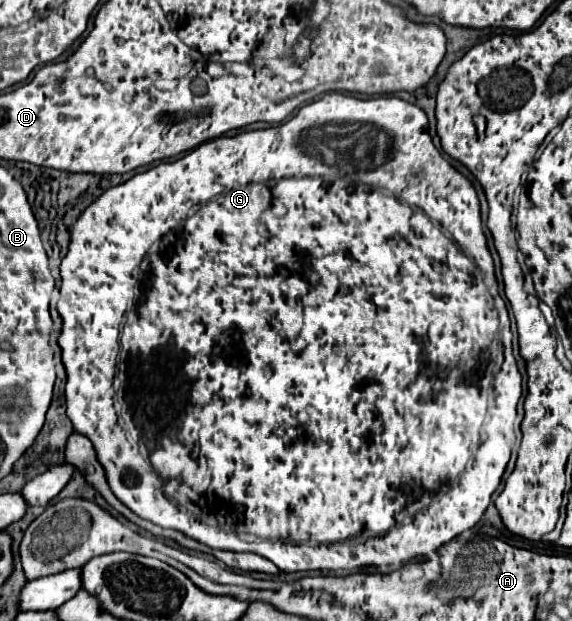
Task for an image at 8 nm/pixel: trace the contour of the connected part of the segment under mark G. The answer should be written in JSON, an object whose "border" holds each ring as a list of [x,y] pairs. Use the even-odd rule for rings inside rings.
{"border":[[[326,93],[324,97],[308,103],[306,107],[302,107],[294,117],[290,117],[284,125],[280,127],[268,127],[268,129],[252,129],[252,131],[242,131],[234,137],[220,137],[220,139],[212,139],[212,141],[206,141],[202,143],[200,147],[196,147],[194,151],[190,151],[188,155],[176,159],[176,161],[170,161],[170,163],[160,163],[144,173],[138,173],[134,175],[132,179],[128,179],[126,183],[122,185],[116,185],[116,187],[110,187],[104,195],[100,195],[76,221],[74,229],[72,229],[72,239],[70,239],[70,251],[68,255],[62,259],[62,265],[60,265],[60,275],[62,275],[62,287],[60,287],[60,301],[58,301],[58,313],[62,315],[64,319],[64,327],[62,327],[62,335],[58,337],[58,343],[62,347],[62,363],[66,367],[66,407],[68,407],[68,417],[74,425],[74,431],[86,435],[92,443],[94,443],[94,449],[98,453],[98,461],[102,463],[104,471],[106,471],[106,479],[110,483],[110,489],[114,491],[114,495],[124,503],[128,505],[134,513],[138,513],[140,517],[156,523],[156,525],[162,525],[162,527],[168,527],[168,529],[176,529],[176,531],[182,531],[186,533],[188,537],[212,547],[212,549],[224,549],[224,551],[242,551],[242,553],[256,553],[256,555],[262,555],[266,559],[270,559],[280,571],[318,571],[318,569],[326,569],[326,571],[352,571],[356,567],[364,567],[364,565],[376,565],[376,567],[382,567],[382,565],[390,565],[390,567],[402,567],[406,563],[415,561],[426,561],[436,554],[436,550],[440,545],[444,545],[446,541],[454,539],[474,527],[482,513],[486,511],[488,503],[490,503],[490,497],[492,493],[498,489],[500,481],[502,481],[502,475],[504,475],[504,469],[506,469],[506,463],[510,461],[510,451],[512,451],[512,435],[514,435],[514,419],[516,419],[516,403],[520,399],[520,383],[522,383],[522,375],[518,371],[518,363],[512,355],[512,332],[510,328],[510,319],[508,311],[506,311],[506,304],[499,294],[499,286],[494,275],[494,261],[492,261],[492,255],[488,251],[488,245],[486,245],[486,237],[484,237],[484,231],[482,231],[482,219],[480,219],[480,201],[476,197],[476,189],[474,185],[460,173],[456,171],[446,159],[444,155],[434,147],[432,143],[432,137],[428,135],[428,119],[426,119],[426,113],[414,105],[414,103],[408,103],[404,99],[398,99],[398,97],[376,97],[376,99],[356,99],[352,95],[344,95],[344,93]],[[382,189],[386,189],[384,193],[386,195],[392,195],[392,197],[374,197],[374,193],[382,193]],[[122,339],[130,339],[130,349],[126,349],[126,345],[122,345]],[[114,365],[116,365],[116,377],[118,377],[118,383],[120,389],[114,391],[112,387],[112,379],[114,379]],[[120,391],[120,397],[126,399],[128,403],[128,409],[130,409],[130,417],[136,425],[136,431],[138,431],[138,423],[140,423],[140,431],[138,431],[138,447],[132,449],[132,445],[128,443],[126,439],[126,433],[120,429],[118,421],[116,421],[116,411],[114,411],[114,397],[116,393]],[[442,401],[450,401],[448,405],[448,411],[440,411],[440,403]],[[196,419],[202,419],[204,423],[200,423],[202,429],[194,429],[192,431],[192,423],[196,423]],[[470,457],[474,459],[474,465],[470,469],[466,469]]]}

